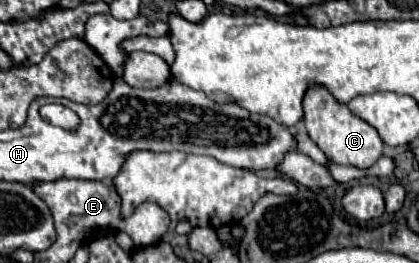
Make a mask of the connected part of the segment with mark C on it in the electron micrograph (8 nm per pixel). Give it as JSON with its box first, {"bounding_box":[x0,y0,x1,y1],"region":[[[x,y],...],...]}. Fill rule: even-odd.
{"bounding_box":[304,87,382,169],"region":[[[312,87],[304,97],[304,127],[310,139],[324,151],[328,161],[336,165],[352,165],[358,169],[368,169],[382,157],[382,139],[378,131],[366,121],[358,119],[346,105],[336,103],[336,99],[324,87]]]}

